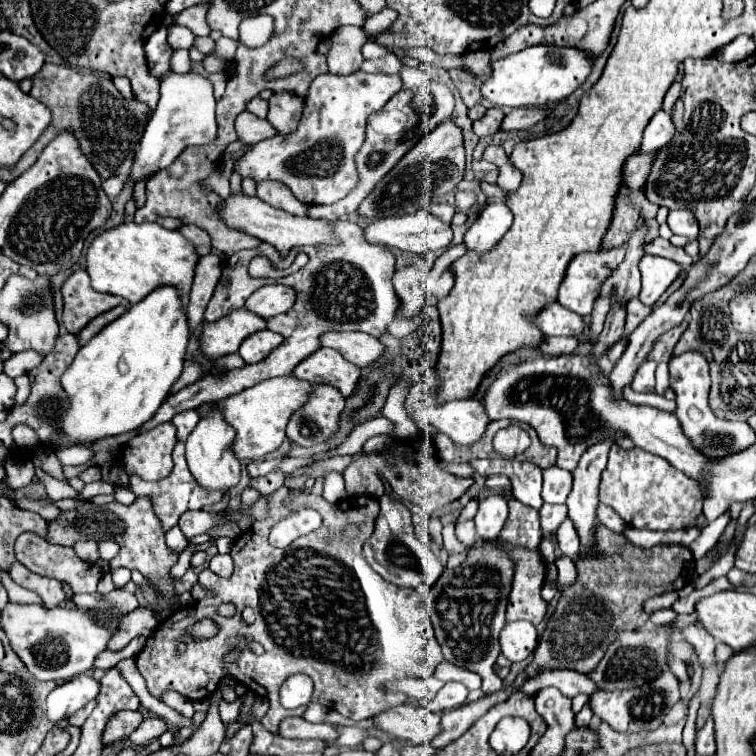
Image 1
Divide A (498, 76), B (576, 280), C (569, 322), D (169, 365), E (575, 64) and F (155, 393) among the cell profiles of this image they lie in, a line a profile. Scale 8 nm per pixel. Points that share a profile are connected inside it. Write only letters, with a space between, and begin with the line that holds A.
A E
B
C
D F

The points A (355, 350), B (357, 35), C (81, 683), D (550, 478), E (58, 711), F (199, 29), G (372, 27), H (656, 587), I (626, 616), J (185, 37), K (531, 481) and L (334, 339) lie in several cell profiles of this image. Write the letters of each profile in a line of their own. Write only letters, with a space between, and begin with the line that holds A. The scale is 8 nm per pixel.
A L
B
C E
D
F
G
H I
J
K

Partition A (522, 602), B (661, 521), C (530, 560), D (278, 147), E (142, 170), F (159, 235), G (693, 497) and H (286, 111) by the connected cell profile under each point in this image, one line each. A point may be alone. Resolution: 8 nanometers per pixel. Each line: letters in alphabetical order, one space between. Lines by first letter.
A C
B G
D
E
F
H

